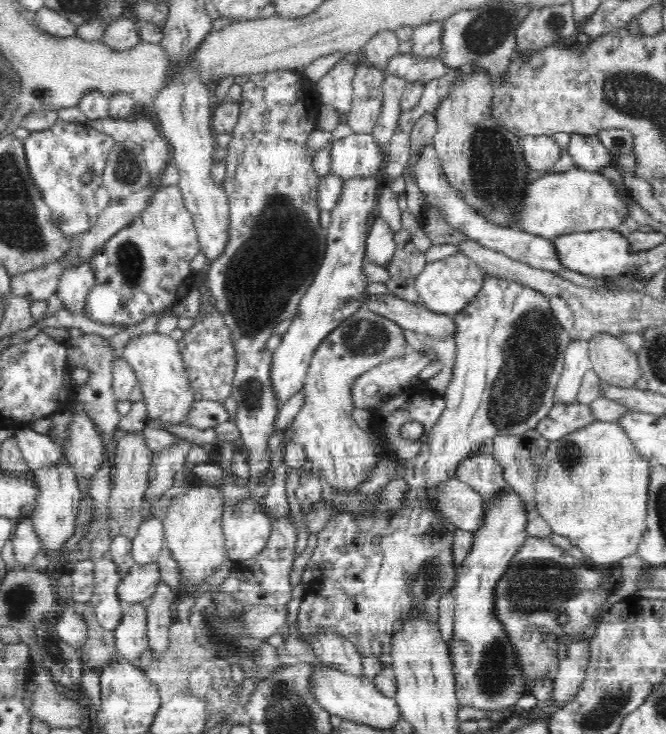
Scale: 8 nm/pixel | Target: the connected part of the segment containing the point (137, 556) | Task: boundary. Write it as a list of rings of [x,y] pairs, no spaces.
[[[157,517],[142,521],[136,536],[133,537],[130,552],[136,565],[157,562],[165,543],[164,535],[163,522]]]

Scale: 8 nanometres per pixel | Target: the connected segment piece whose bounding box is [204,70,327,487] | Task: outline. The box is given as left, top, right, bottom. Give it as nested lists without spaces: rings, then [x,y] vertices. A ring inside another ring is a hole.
[[[275,70],[267,73],[251,74],[248,80],[241,85],[242,93],[240,100],[240,114],[236,126],[232,128],[232,140],[227,144],[228,156],[225,158],[225,177],[220,184],[225,190],[228,197],[229,204],[229,239],[226,243],[224,252],[218,259],[211,261],[205,269],[204,280],[206,281],[209,294],[213,298],[216,310],[221,312],[227,329],[230,330],[234,349],[236,349],[236,374],[234,376],[234,390],[231,396],[237,404],[237,414],[235,424],[240,429],[241,438],[239,446],[245,448],[247,461],[250,467],[252,487],[258,486],[263,476],[266,476],[268,468],[270,468],[270,452],[268,450],[268,439],[276,433],[275,420],[279,412],[279,401],[277,400],[275,391],[271,382],[272,371],[272,358],[273,352],[269,352],[265,347],[268,339],[271,338],[272,330],[278,326],[279,322],[286,320],[286,318],[293,317],[298,312],[300,299],[308,287],[312,284],[327,249],[326,231],[321,227],[319,221],[319,214],[321,209],[317,203],[317,188],[320,176],[316,174],[314,167],[312,167],[312,158],[314,158],[314,151],[307,145],[308,135],[317,128],[318,111],[321,105],[321,100],[315,91],[315,85],[308,77],[300,72],[289,70]]]

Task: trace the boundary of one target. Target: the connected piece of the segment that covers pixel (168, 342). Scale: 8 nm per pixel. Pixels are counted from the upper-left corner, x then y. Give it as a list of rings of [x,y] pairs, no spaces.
[[[154,332],[130,338],[128,345],[119,353],[136,374],[147,406],[148,419],[160,421],[162,425],[184,425],[196,401],[178,341],[170,335]]]

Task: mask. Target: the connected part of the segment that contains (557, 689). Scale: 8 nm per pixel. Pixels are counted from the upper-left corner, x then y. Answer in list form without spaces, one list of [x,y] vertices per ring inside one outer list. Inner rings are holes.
[[[590,639],[567,640],[566,658],[559,662],[553,678],[553,704],[568,704],[574,701],[585,679],[589,663]]]

